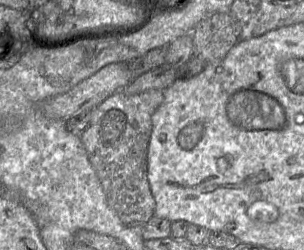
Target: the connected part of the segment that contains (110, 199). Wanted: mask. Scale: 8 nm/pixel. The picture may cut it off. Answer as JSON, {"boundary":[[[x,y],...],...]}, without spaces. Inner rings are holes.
{"boundary":[[[160,89],[133,95],[117,91],[92,110],[90,123],[80,136],[109,206],[130,227],[143,228],[155,213],[156,203],[148,179],[148,147],[152,116],[163,100]]]}

